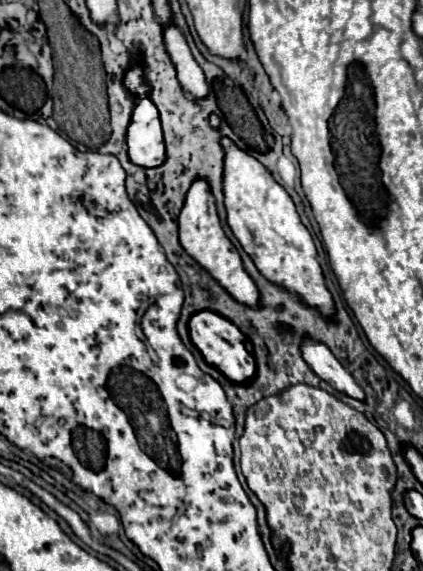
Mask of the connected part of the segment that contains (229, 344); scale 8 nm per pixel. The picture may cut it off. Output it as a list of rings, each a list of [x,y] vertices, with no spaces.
[[[202,310],[202,312],[192,314],[192,318],[188,322],[188,328],[190,328],[192,342],[202,352],[204,360],[210,366],[218,368],[228,380],[246,382],[254,376],[256,364],[254,364],[252,346],[248,348],[248,338],[240,330],[236,330],[236,326],[232,322],[228,322],[224,316],[212,312],[212,310]]]

